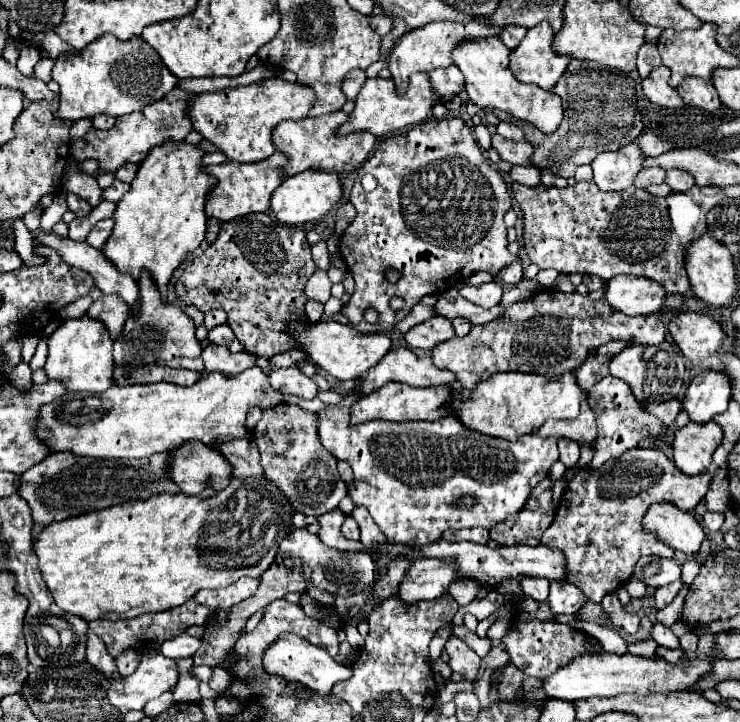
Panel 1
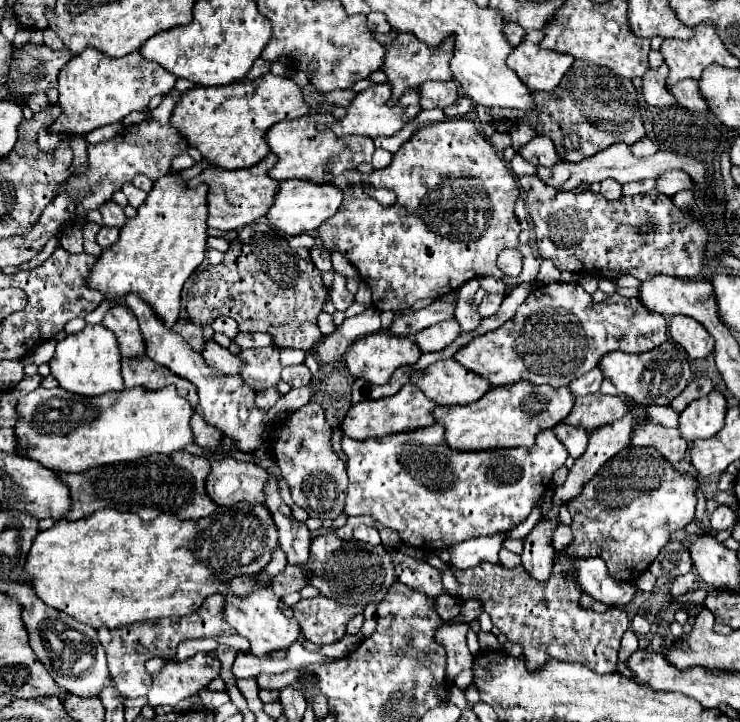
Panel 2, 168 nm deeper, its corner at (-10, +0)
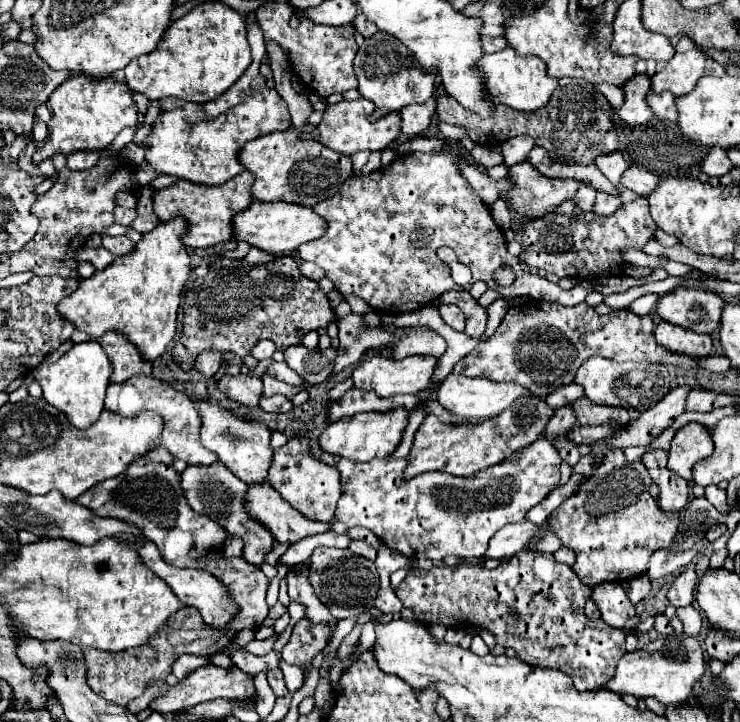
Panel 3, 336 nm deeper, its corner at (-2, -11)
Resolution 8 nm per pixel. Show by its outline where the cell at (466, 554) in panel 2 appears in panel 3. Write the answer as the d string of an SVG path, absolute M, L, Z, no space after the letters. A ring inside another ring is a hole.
M522 521L522 523L512 523L502 527L492 539L490 539L490 547L486 551L486 557L494 557L494 559L502 559L502 557L512 557L518 551L522 551L526 547L526 543L540 531L538 525L530 523L530 521Z

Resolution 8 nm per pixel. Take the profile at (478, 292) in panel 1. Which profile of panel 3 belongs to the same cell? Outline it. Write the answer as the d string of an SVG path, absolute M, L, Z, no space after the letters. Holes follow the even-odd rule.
M462 291L462 293L448 293L448 295L442 295L442 303L448 303L448 301L454 301L454 305L458 305L462 311L464 311L464 317L466 317L466 327L464 327L464 333L472 339L478 339L484 335L486 331L486 323L488 323L488 313L482 305L478 305L478 301Z

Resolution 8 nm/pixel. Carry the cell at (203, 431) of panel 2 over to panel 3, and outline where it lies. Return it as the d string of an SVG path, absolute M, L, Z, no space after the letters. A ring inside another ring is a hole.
M132 377L124 383L110 383L108 393L106 393L106 403L104 409L114 413L114 415L122 415L122 417L138 417L144 411L154 411L164 419L164 431L162 437L158 437L158 443L154 447L164 447L170 451L170 455L174 459L182 459L186 463L194 463L194 465L210 465L214 463L218 457L212 451L206 451L200 443L200 427L202 427L202 419L196 411L194 401L186 395L180 393L176 389L172 389L170 385L154 379L154 377Z

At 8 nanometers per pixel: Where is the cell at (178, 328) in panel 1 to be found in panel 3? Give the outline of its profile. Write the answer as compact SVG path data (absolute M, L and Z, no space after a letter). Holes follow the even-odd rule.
M224 375L218 381L218 389L240 405L258 407L262 397L262 379L252 375Z

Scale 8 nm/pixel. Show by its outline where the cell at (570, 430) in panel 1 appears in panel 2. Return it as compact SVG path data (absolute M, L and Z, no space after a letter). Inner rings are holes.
M594 392L582 398L576 398L574 412L564 422L592 432L594 428L620 420L622 416L626 416L626 412L628 408L620 396L608 396L602 392Z

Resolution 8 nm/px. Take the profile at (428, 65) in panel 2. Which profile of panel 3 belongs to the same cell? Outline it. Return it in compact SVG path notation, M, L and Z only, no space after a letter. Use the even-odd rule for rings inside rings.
M378 31L362 43L354 59L354 73L358 79L358 91L364 99L376 105L374 117L380 119L390 111L400 111L412 103L426 103L434 95L434 75L424 69L408 65L408 49L394 37Z

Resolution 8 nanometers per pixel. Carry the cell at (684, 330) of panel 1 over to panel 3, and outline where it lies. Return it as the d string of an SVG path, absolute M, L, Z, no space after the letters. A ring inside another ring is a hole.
M658 321L656 329L654 329L654 337L656 341L676 353L684 353L684 355L696 355L696 357L706 357L712 353L712 335L698 335L690 329L666 323L666 321Z

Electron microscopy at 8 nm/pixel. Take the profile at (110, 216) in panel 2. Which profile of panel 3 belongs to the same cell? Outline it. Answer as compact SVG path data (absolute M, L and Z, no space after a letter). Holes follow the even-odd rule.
M104 235L104 241L102 241L102 247L108 249L114 257L122 257L122 255L128 255L130 251L134 251L136 243L132 243L128 237L108 237Z

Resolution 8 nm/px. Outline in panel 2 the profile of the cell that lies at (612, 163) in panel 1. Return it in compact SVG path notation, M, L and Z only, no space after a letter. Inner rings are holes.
M602 180L602 188L600 194L608 200L616 200L622 196L622 186L616 180Z

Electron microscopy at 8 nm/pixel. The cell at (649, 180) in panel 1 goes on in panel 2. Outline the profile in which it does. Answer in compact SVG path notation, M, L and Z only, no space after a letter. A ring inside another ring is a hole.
M638 180L638 182L630 182L624 184L624 194L640 194L640 192L648 192L656 188L656 180Z

